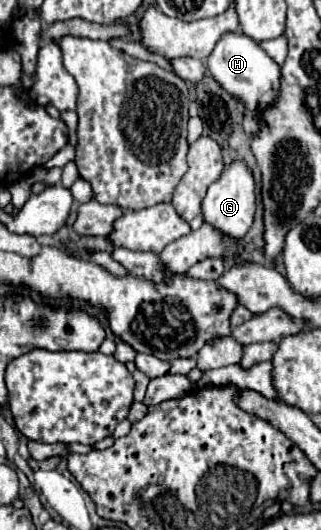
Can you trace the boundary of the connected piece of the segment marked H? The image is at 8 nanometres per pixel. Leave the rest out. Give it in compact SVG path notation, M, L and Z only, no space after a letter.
M243 33L223 35L217 47L213 49L213 53L207 57L207 69L225 91L241 99L253 111L263 111L277 97L279 79L281 79L279 65L265 55L265 51L259 47L257 41L245 37Z

